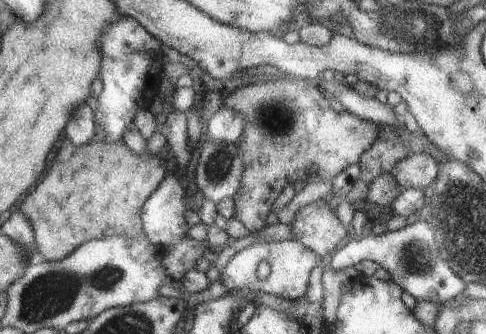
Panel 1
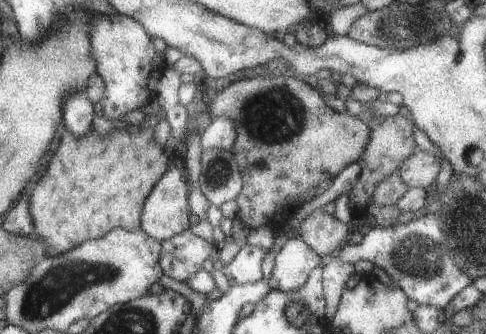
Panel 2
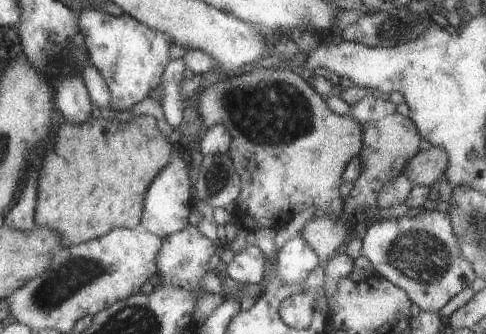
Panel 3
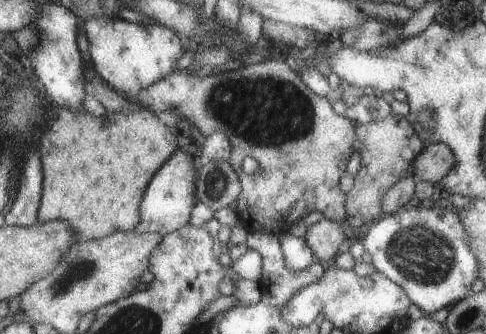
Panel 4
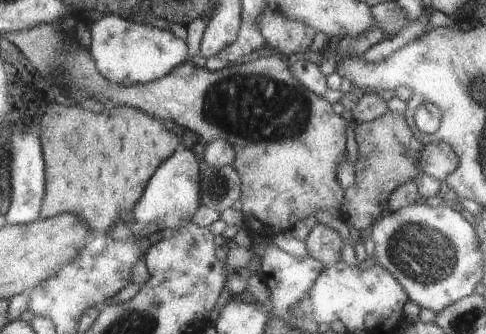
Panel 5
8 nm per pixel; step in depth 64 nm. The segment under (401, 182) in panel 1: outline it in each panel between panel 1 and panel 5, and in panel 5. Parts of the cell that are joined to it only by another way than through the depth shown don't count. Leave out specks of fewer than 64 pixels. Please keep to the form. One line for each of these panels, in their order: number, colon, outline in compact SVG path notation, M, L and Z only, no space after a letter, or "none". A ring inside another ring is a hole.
2: M417 150L401 162L395 174L399 174L399 180L409 188L429 188L429 184L435 182L437 172L441 170L441 160L443 158L431 152Z
3: M423 146L405 166L403 176L415 186L433 186L441 180L449 166L445 150L441 146Z
4: M425 144L425 148L413 156L411 170L415 180L439 184L453 170L453 164L455 158L445 144Z
5: M431 142L419 152L417 166L421 170L419 174L427 174L429 178L443 182L451 172L457 170L459 158L447 142Z

